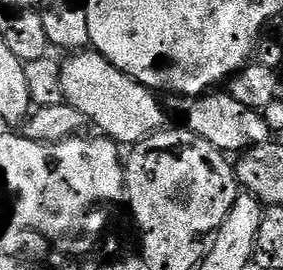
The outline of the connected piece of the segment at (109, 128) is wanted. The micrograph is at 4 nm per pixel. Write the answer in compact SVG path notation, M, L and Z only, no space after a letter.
M93 48L71 53L62 62L62 87L64 96L72 108L84 112L87 123L99 126L105 137L114 139L123 147L132 148L167 125L166 114L158 103L159 95L144 84L132 80L116 64Z

